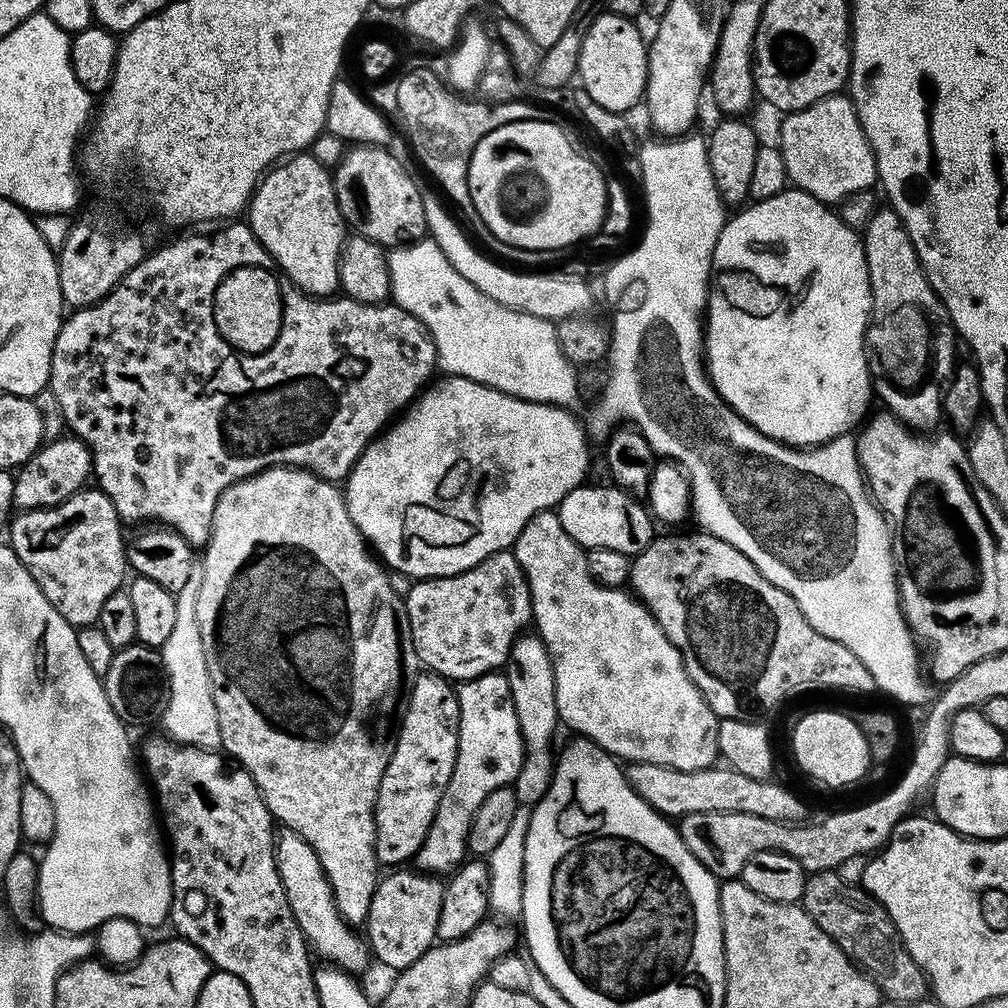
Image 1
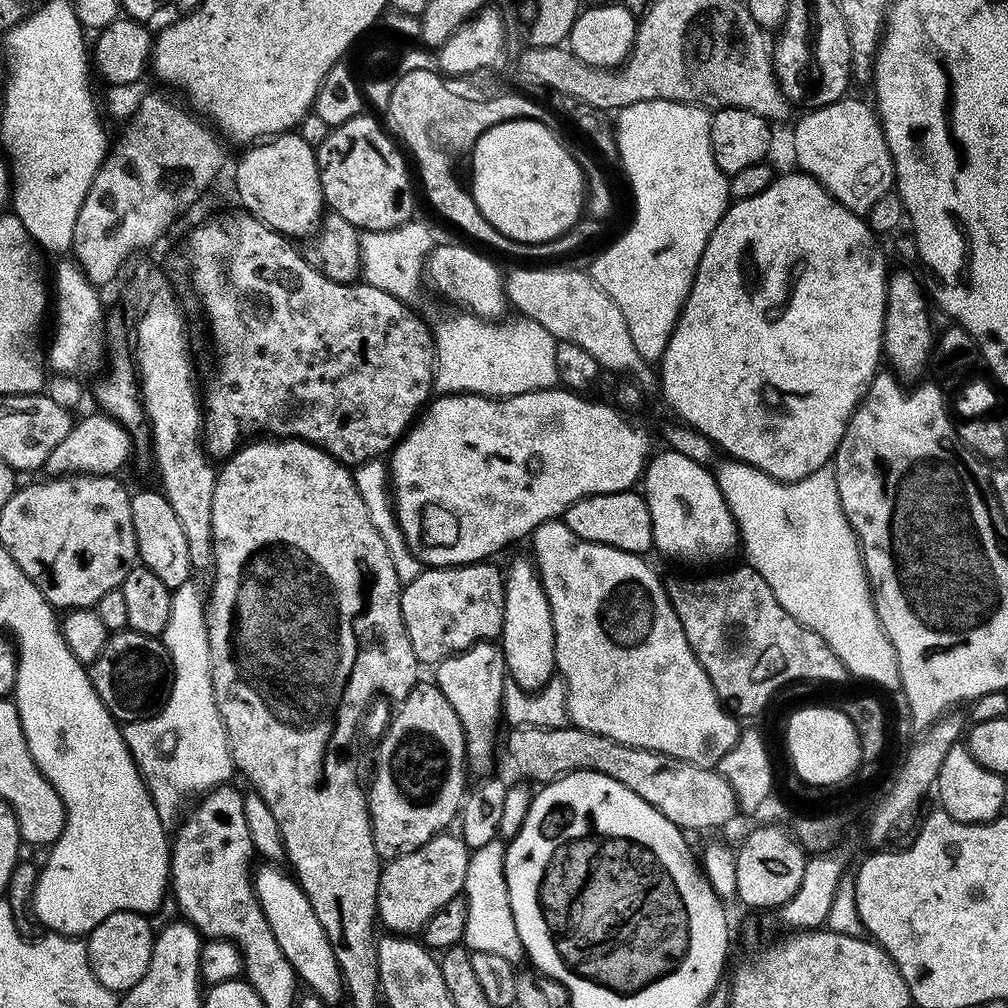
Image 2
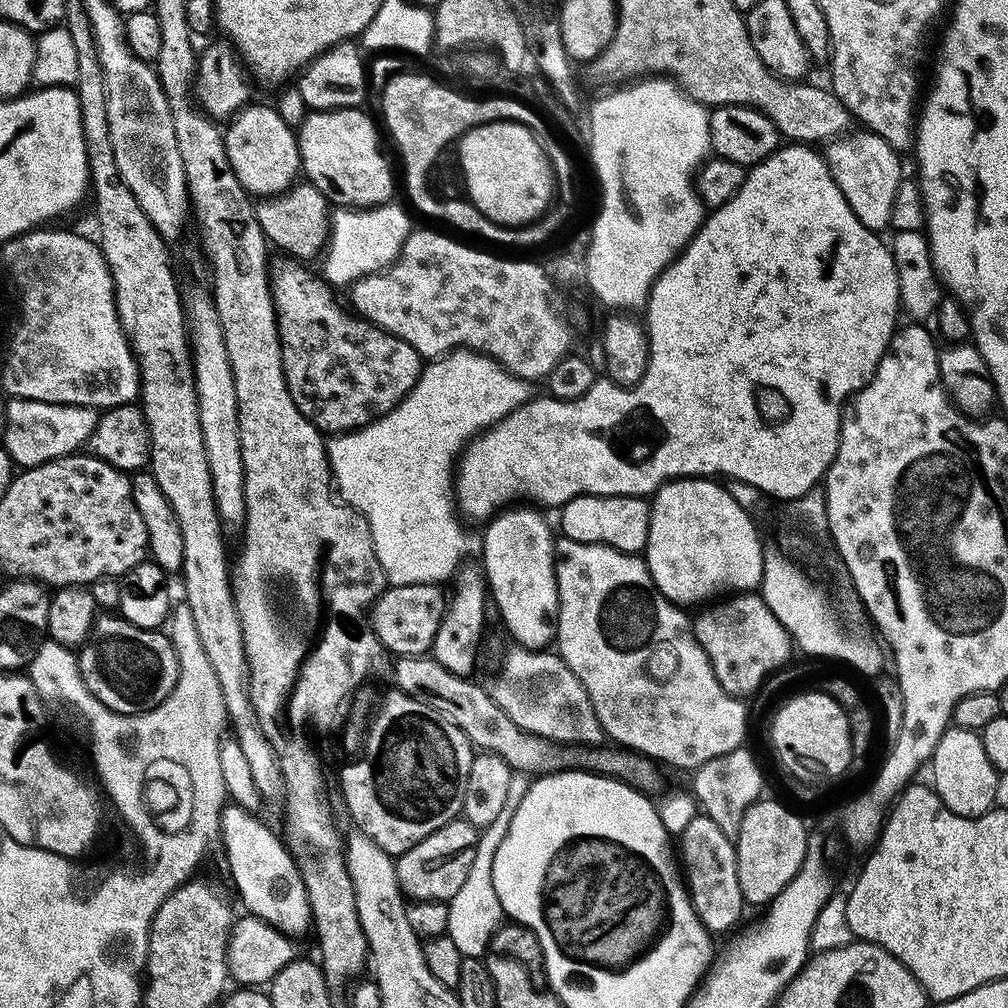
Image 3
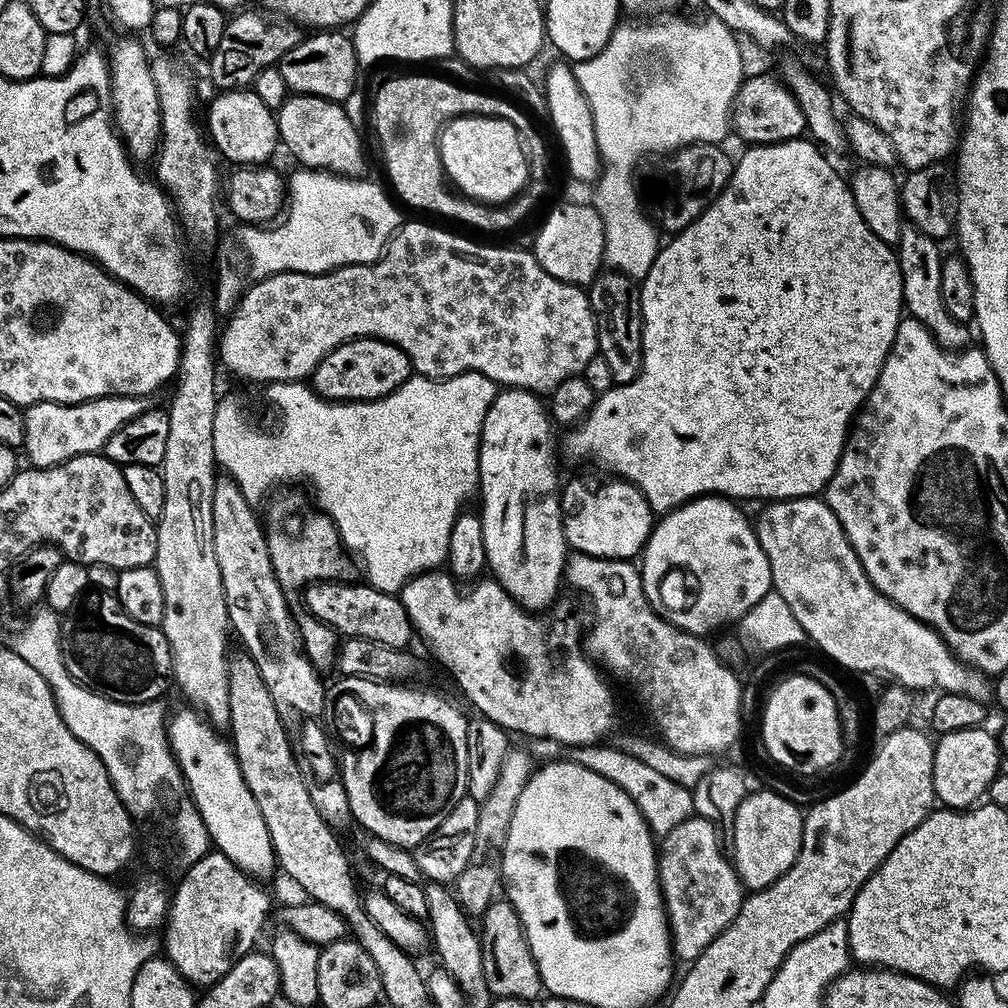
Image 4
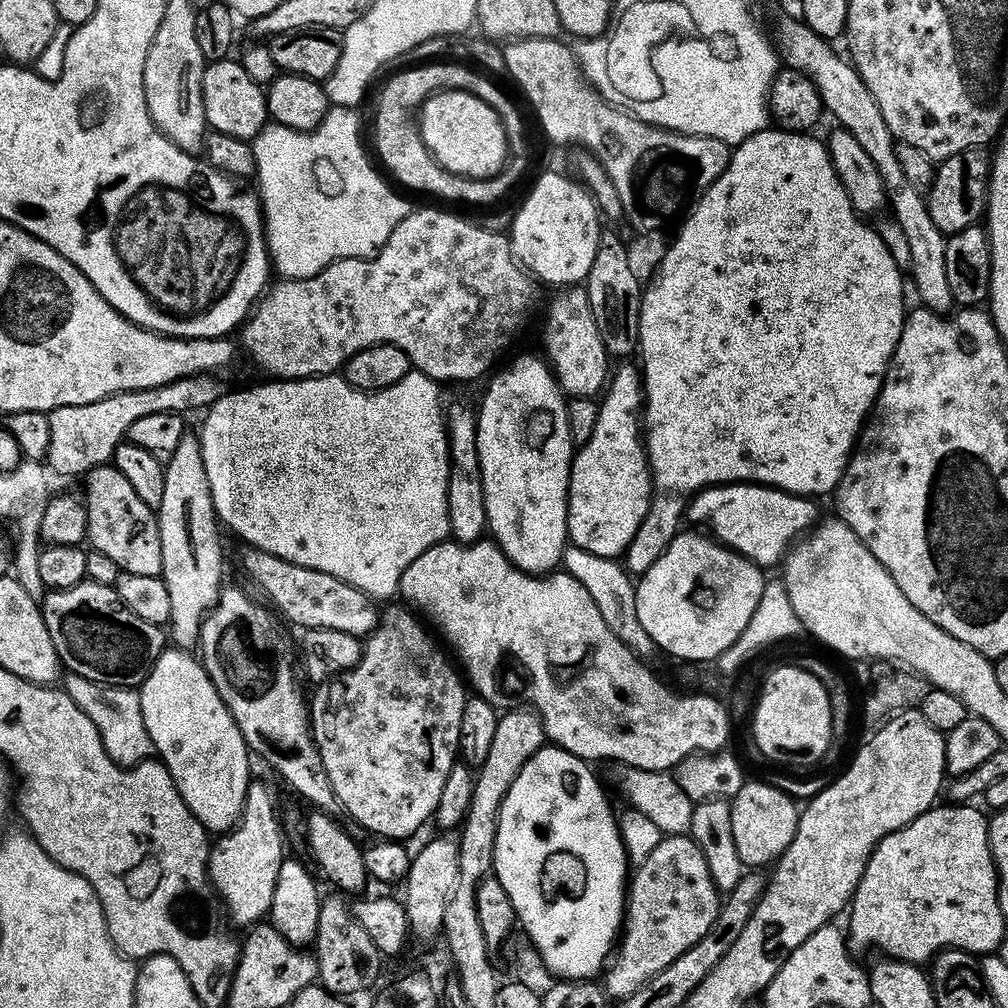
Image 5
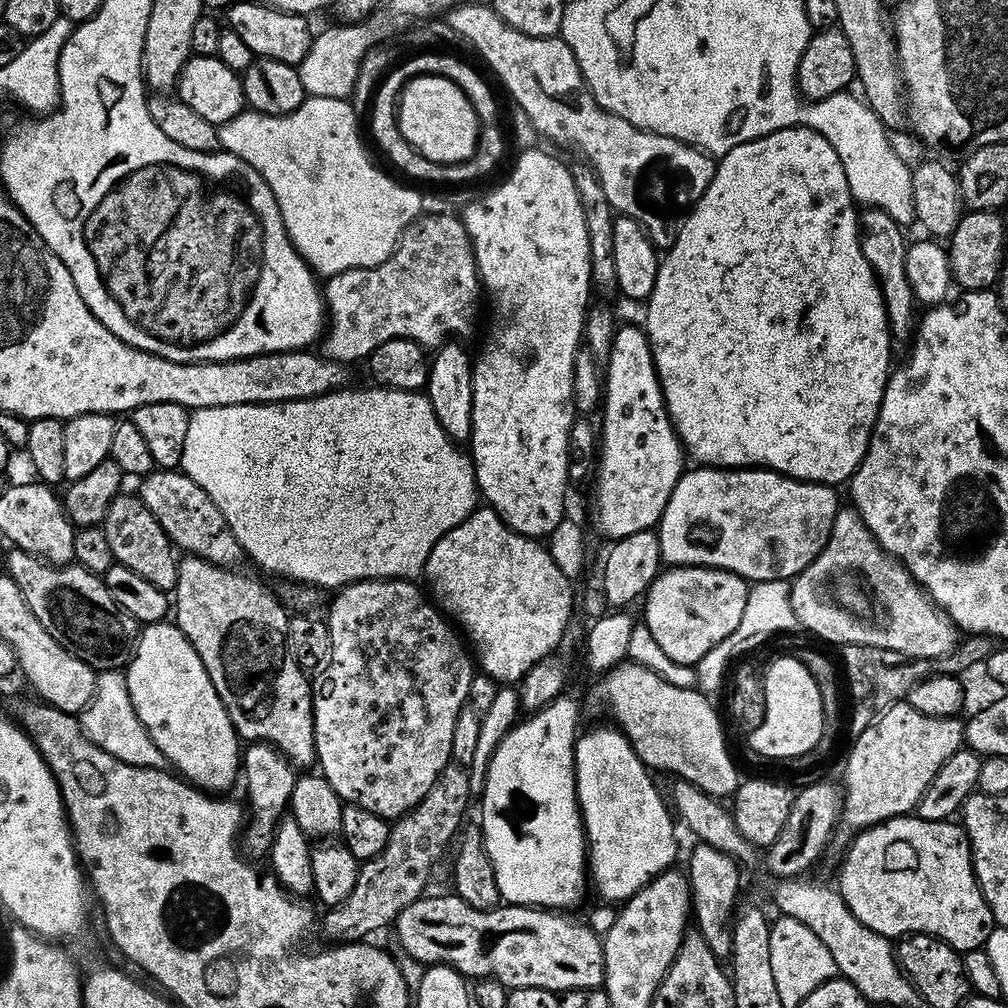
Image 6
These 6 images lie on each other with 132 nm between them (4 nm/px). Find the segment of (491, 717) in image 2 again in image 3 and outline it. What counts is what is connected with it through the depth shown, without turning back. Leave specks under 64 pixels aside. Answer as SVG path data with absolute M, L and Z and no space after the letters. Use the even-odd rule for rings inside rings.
M465 562L456 569L455 576L450 581L450 595L446 600L444 616L438 626L438 634L434 634L430 655L450 674L471 677L476 668L476 659L479 658L480 639L484 636L486 623L484 611L486 602L490 599L484 569L479 563Z

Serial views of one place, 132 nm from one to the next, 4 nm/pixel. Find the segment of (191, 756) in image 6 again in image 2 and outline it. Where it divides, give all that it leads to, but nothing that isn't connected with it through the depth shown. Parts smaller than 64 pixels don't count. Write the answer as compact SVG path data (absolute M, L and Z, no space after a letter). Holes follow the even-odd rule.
M266 866L270 868L257 867L254 872L254 887L256 889L256 901L260 903L260 910L282 954L286 954L286 958L290 962L290 966L295 970L297 977L301 981L304 980L309 984L311 991L319 996L325 1002L336 1000L342 996L342 981L340 978L340 967L336 965L336 955L330 946L330 942L326 938L326 934L322 930L322 926L318 922L318 918L314 914L314 910L310 906L310 902L306 898L304 891L300 889L300 885L287 871L279 872L276 866Z

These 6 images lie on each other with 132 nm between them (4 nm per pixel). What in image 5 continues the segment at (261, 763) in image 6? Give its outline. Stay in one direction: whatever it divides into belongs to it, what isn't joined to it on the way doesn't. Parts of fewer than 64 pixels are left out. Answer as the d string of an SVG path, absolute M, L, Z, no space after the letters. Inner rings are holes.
M253 779L246 790L244 809L240 819L227 832L217 835L208 849L208 878L213 888L222 897L223 907L229 921L236 924L255 925L268 915L268 907L274 898L274 882L278 882L278 866L286 858L284 852L284 828L276 813L276 792L264 780Z

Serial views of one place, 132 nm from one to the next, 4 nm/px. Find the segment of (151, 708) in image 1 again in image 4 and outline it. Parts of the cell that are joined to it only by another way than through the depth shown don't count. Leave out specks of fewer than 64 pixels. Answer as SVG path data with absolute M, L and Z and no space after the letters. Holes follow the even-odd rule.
M89 591L80 597L73 608L60 621L60 653L66 670L80 684L90 690L123 704L151 704L161 699L172 680L172 655L168 639L157 626L134 622L122 610L118 598L110 592Z

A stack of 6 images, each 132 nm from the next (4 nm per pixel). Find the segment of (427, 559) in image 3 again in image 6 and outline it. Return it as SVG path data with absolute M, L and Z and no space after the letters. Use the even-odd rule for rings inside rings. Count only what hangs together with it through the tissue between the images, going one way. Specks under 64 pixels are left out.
M340 388L318 398L291 400L281 404L243 404L242 406L214 406L195 409L188 417L186 446L180 459L180 468L222 510L234 538L245 553L260 568L276 576L288 576L289 581L315 586L317 589L339 590L356 580L412 580L424 570L424 563L434 550L438 538L454 530L460 522L478 507L476 470L467 455L460 456L457 445L442 430L438 418L434 418L434 406L430 406L423 391L407 392L397 388Z

